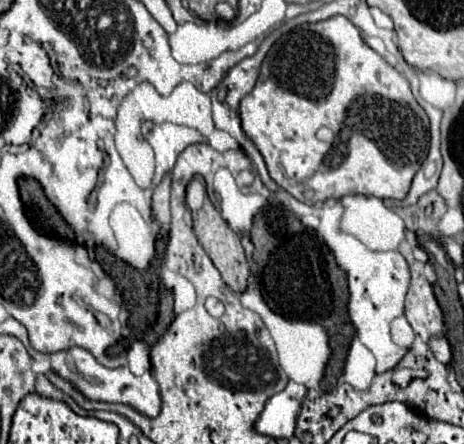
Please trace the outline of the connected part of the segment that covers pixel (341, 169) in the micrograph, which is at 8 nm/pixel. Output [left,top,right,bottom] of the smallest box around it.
[240,16,430,204]

